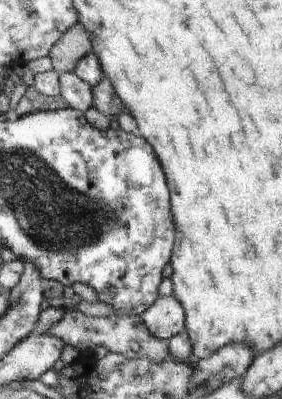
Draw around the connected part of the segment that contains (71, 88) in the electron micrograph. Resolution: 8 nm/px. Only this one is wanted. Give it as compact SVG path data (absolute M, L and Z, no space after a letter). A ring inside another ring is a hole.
M75 72L61 73L62 96L70 104L70 108L78 108L82 112L88 112L95 106L96 94L94 87Z

